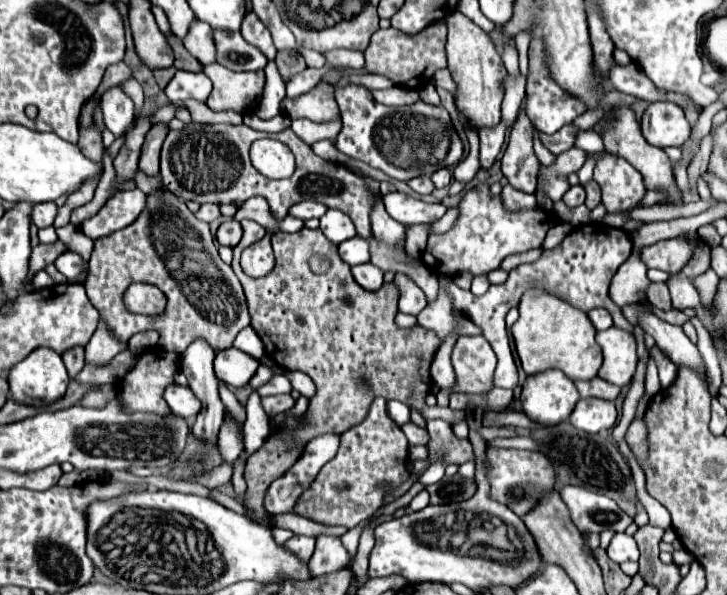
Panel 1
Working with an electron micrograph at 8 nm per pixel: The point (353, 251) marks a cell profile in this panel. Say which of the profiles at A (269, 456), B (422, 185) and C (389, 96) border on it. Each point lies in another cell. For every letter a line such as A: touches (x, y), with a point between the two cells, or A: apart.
A: touches (341, 257)
B: apart
C: apart

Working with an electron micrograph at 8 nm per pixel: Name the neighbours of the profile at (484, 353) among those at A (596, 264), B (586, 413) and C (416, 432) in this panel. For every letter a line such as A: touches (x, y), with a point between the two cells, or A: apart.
A: touches (495, 356)
B: apart
C: apart

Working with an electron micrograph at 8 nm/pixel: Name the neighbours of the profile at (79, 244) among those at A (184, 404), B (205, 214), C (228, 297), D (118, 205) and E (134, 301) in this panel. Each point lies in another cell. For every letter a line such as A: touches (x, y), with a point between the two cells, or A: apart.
A: apart
B: apart
C: touches (91, 251)
D: touches (85, 234)
E: apart

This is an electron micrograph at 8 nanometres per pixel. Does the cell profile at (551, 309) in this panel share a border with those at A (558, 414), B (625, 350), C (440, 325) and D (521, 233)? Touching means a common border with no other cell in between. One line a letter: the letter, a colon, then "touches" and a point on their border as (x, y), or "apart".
A: touches (554, 368)
B: touches (601, 350)
C: apart
D: apart

